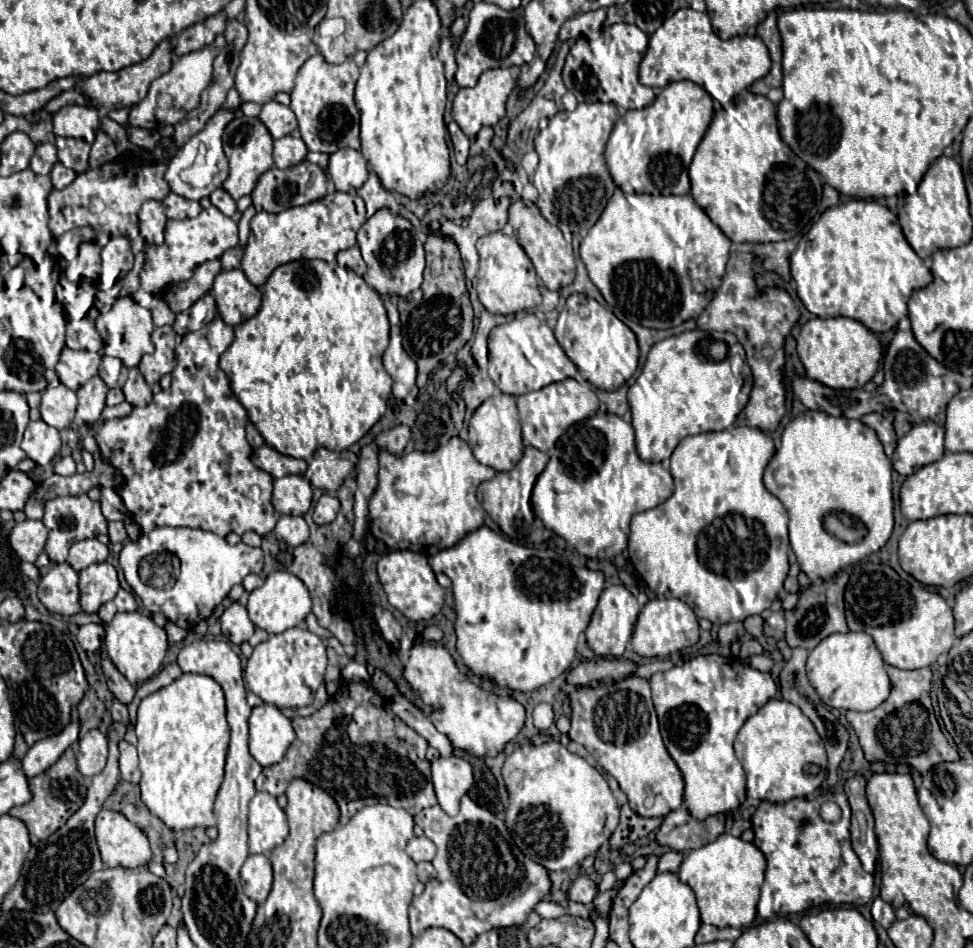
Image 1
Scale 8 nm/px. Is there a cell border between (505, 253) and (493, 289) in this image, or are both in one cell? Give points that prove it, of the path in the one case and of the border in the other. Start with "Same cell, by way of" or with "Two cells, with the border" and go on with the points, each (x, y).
Same cell, by way of (498, 284)

